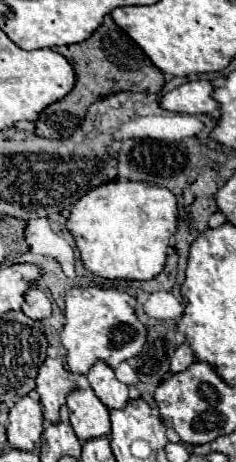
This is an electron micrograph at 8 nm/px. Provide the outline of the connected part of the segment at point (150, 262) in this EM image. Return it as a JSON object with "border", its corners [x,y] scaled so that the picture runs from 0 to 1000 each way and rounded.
{"border":[[[487,390],[369,416],[318,442],[284,494],[326,519],[360,580],[394,593],[470,606],[640,606],[699,580],[750,476],[750,429],[725,411],[623,394]]]}

